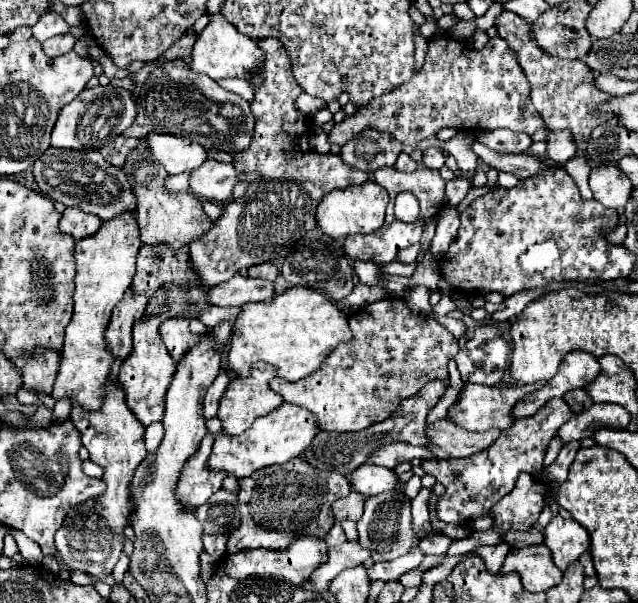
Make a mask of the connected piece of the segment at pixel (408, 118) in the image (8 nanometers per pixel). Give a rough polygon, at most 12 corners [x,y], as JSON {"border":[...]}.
{"border":[[434,36],[424,68],[328,134],[418,146],[544,122],[508,44]]}

